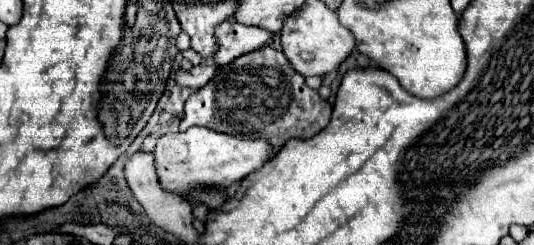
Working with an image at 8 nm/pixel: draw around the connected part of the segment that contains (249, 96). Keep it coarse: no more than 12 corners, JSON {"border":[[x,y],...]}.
{"border":[[265,46],[185,102],[205,126],[281,148],[315,136],[331,104]]}

